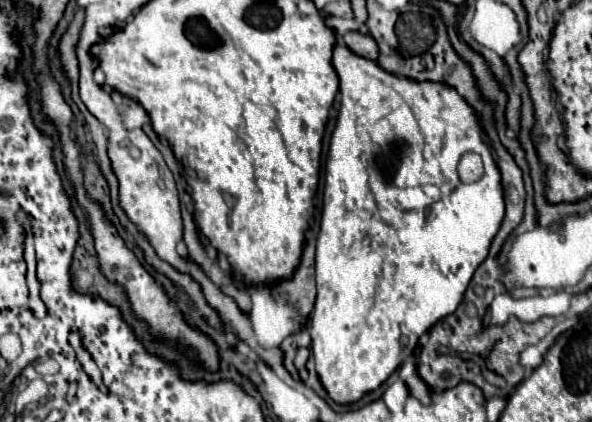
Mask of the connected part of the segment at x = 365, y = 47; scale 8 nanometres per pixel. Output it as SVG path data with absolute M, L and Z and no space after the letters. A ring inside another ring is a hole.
M351 31L351 33L345 33L345 43L347 47L359 55L359 57L365 57L365 59L371 59L375 61L379 57L379 51L377 51L377 43L373 41L373 37L369 35L361 35L357 31Z

